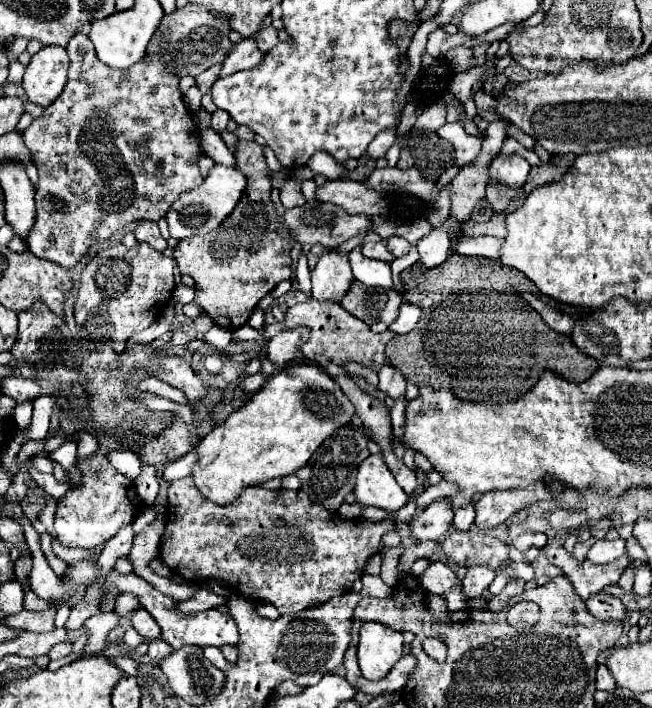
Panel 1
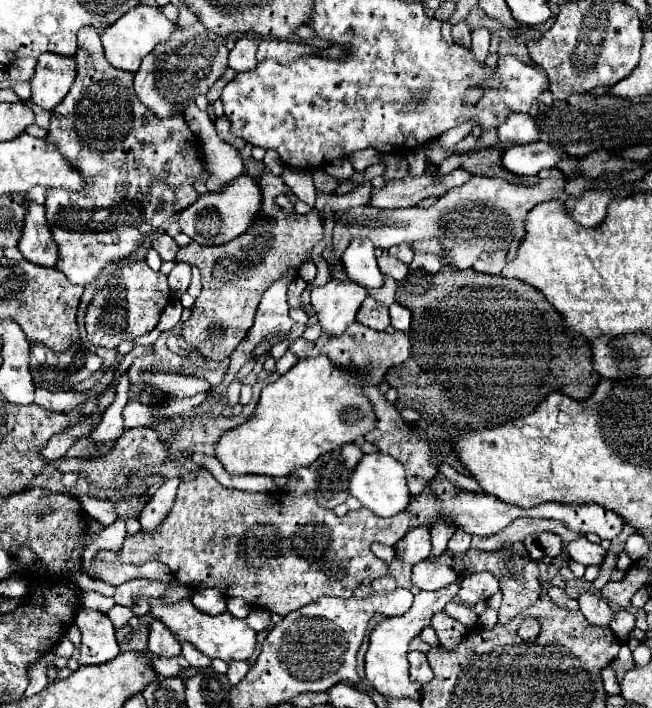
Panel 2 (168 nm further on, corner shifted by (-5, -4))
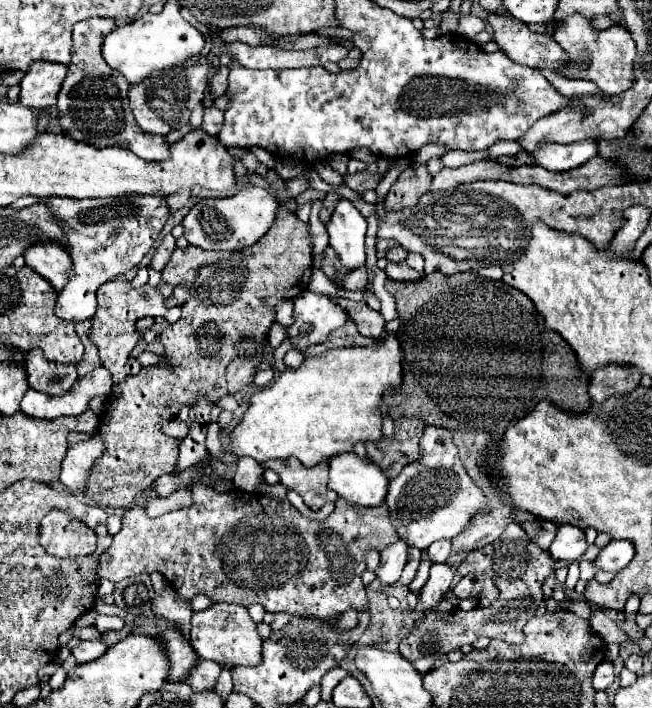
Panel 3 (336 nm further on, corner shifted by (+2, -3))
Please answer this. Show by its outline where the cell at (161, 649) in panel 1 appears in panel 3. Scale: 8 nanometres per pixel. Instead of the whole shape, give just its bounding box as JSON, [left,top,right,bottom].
[183,658,221,692]

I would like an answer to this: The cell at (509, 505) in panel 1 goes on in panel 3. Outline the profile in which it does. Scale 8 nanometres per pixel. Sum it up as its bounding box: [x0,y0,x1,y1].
[385,426,491,550]

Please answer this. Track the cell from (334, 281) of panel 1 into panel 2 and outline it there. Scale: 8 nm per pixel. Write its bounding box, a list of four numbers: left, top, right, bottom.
[310,279,368,335]

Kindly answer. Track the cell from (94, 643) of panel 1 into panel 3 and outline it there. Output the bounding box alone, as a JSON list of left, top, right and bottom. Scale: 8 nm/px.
[71,636,107,664]

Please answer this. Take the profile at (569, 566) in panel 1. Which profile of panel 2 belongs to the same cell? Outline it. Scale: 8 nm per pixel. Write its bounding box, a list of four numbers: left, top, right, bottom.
[578,593,614,627]

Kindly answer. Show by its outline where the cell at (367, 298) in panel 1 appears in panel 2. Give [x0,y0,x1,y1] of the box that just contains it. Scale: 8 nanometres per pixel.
[358,295,390,331]

